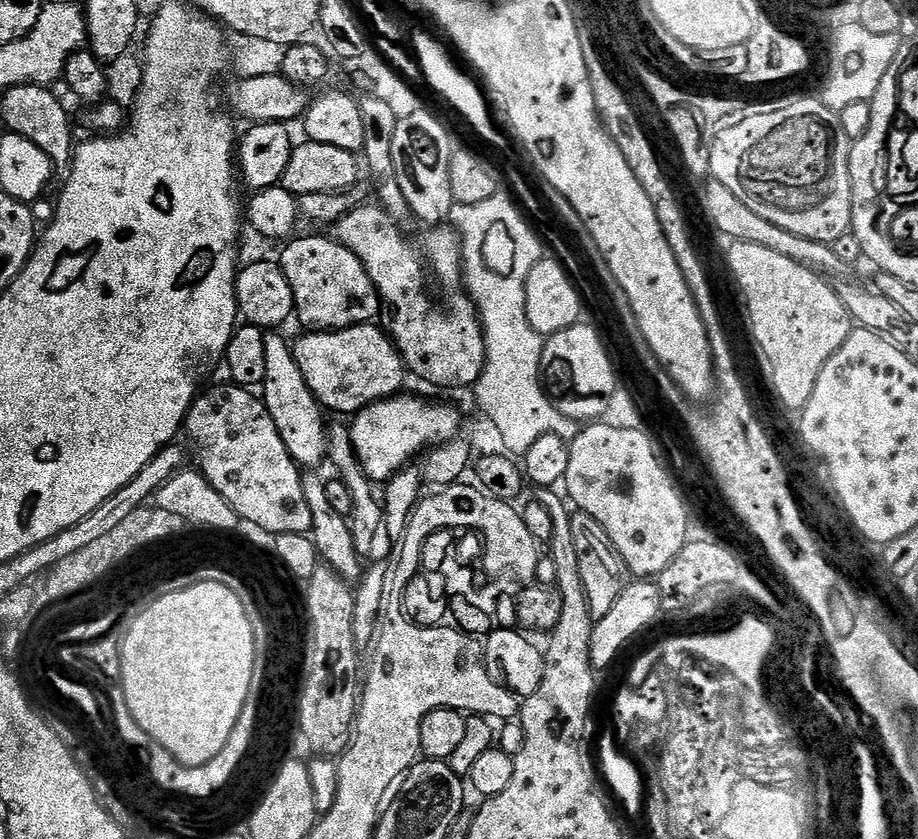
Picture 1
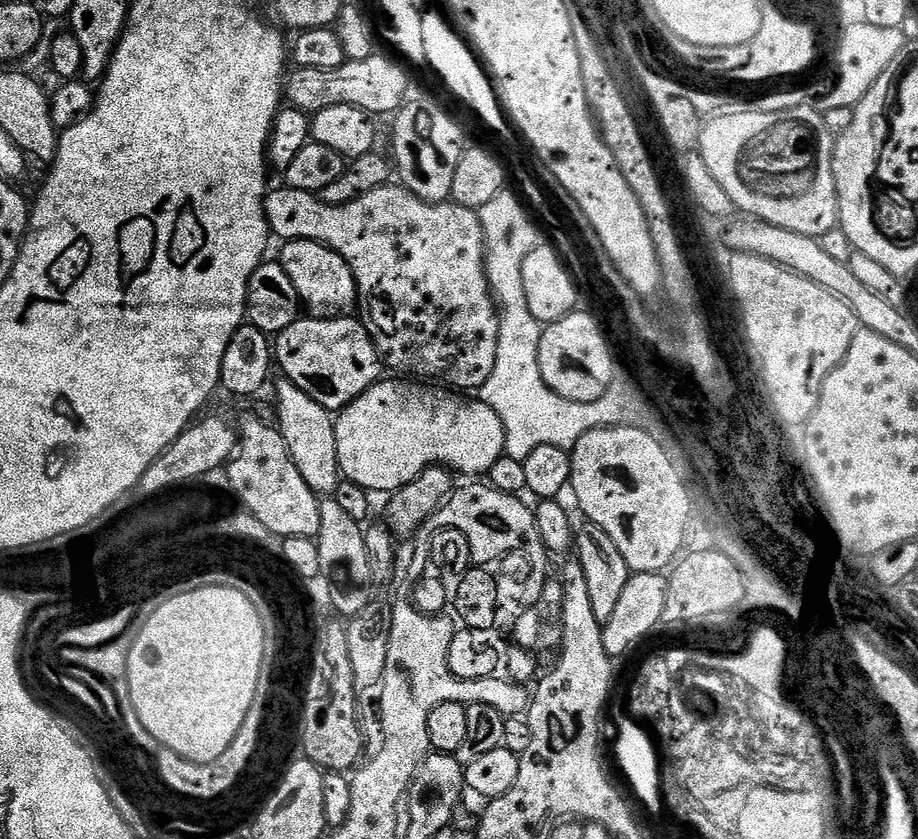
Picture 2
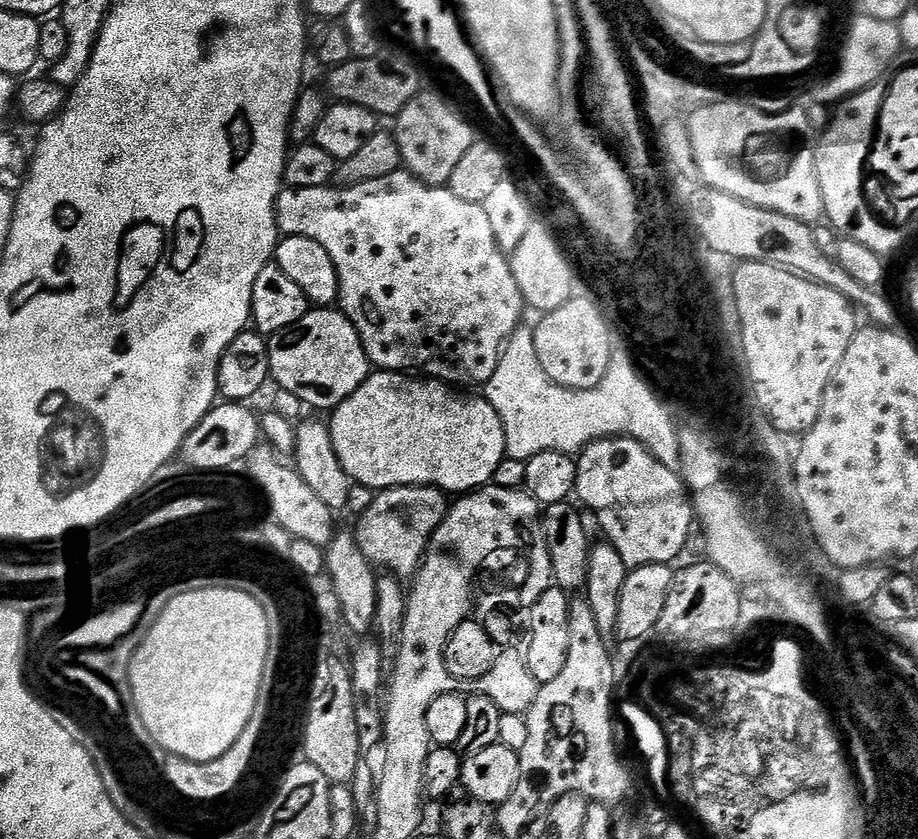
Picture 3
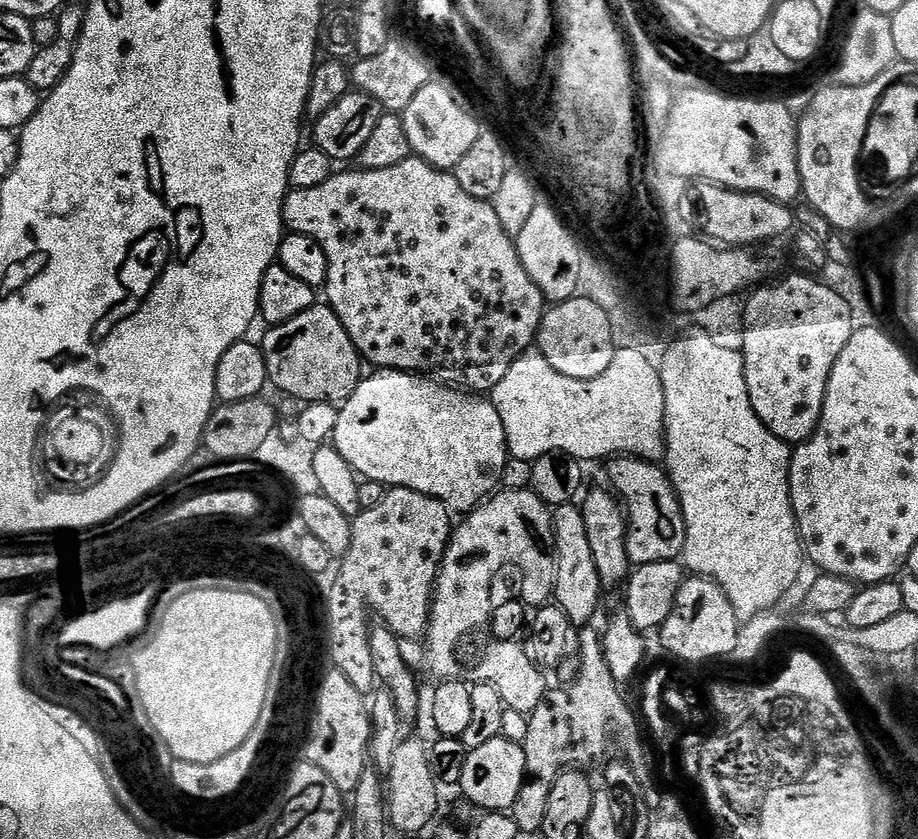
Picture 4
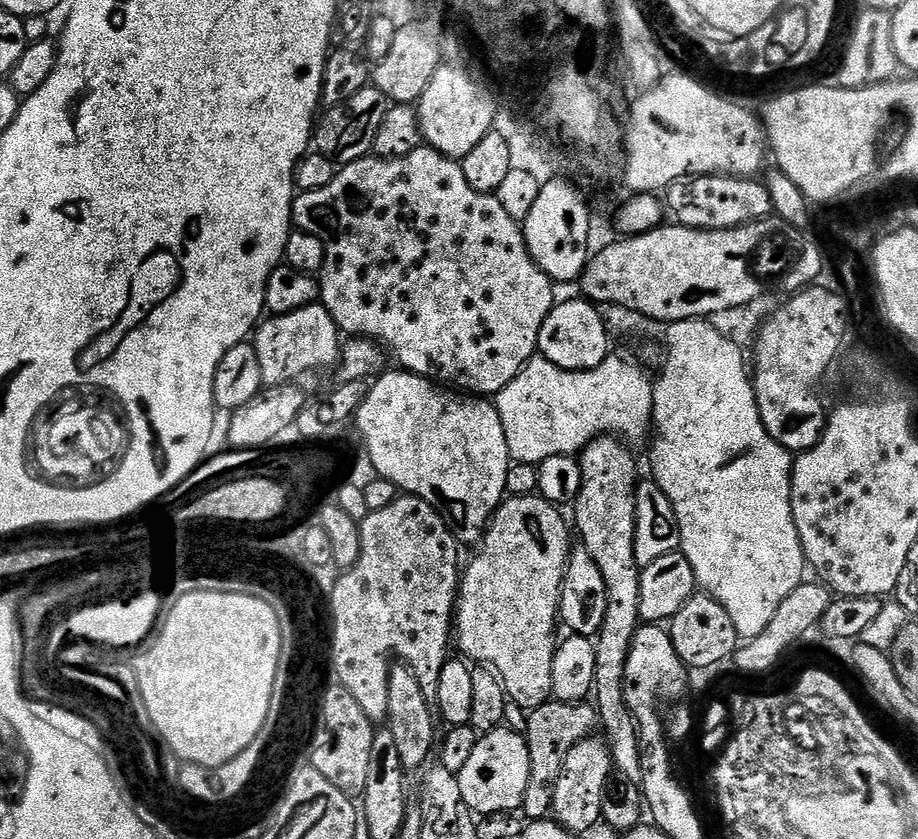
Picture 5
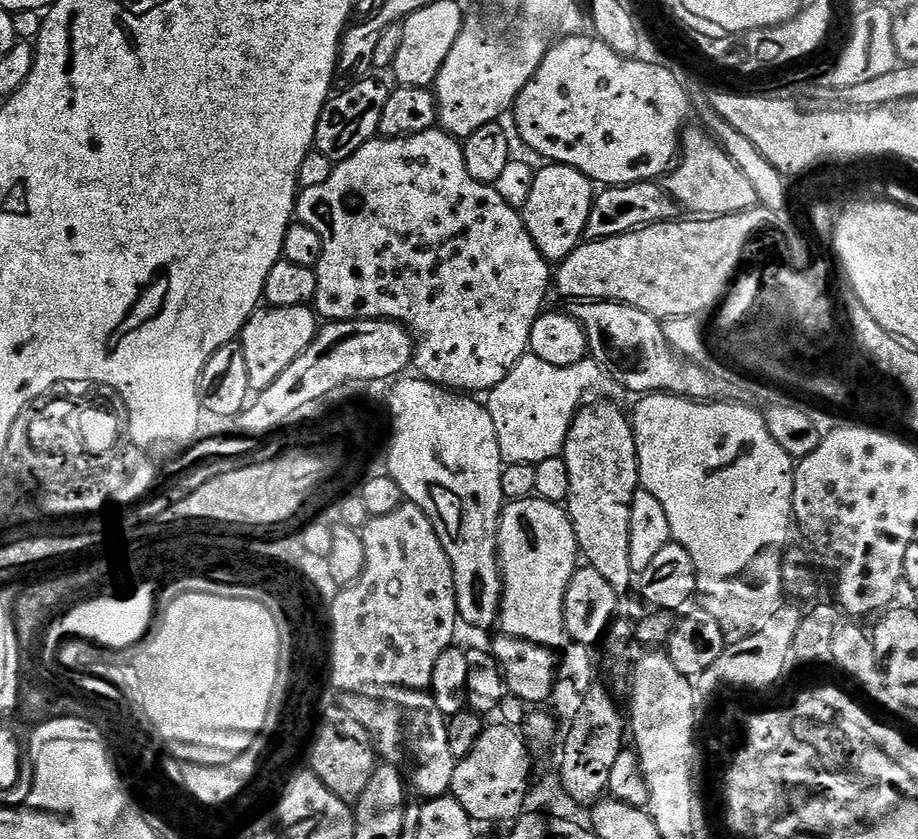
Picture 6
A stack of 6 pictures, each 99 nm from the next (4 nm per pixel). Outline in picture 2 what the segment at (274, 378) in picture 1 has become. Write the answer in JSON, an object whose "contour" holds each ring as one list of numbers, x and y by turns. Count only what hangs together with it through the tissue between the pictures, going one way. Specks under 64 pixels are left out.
{"contour":[[280,378,276,384,276,420,280,429,286,450,298,466,298,474,302,474,302,482,310,486,317,497,324,498,335,493,341,482,338,466,338,446,336,445,336,421,333,413,327,408,318,406,310,394,298,390,294,382]]}

